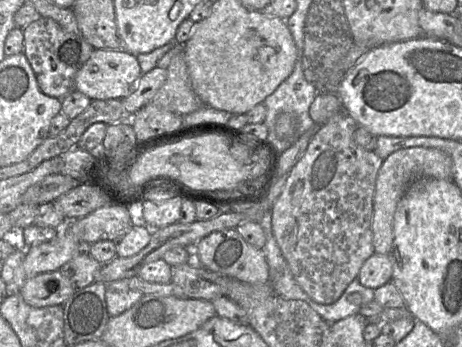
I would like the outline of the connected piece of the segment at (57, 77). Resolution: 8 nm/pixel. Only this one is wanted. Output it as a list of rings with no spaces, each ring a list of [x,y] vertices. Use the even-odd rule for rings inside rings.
[[[41,16],[23,28],[23,33],[23,53],[35,73],[41,92],[58,99],[64,98],[74,90],[75,76],[95,48],[81,34],[64,30],[52,18]]]

